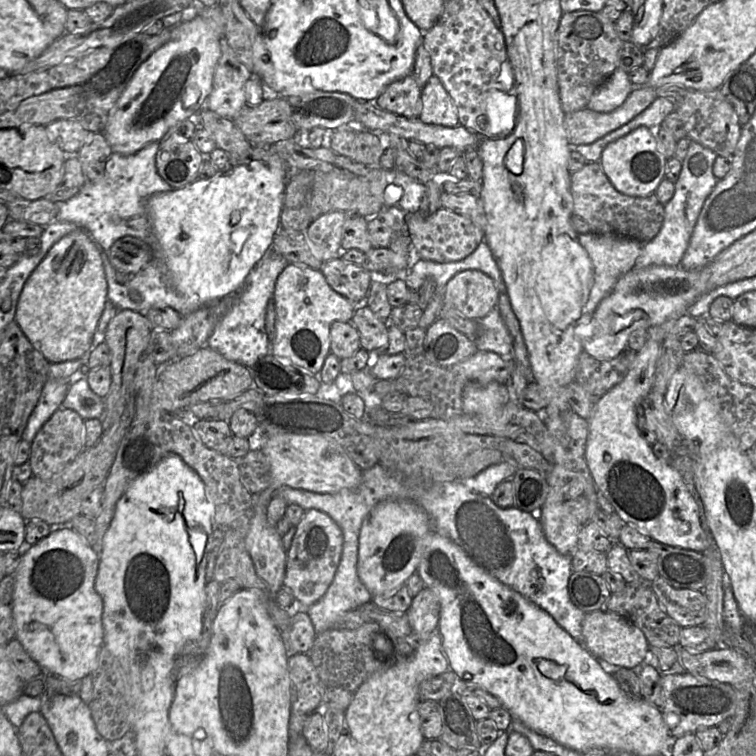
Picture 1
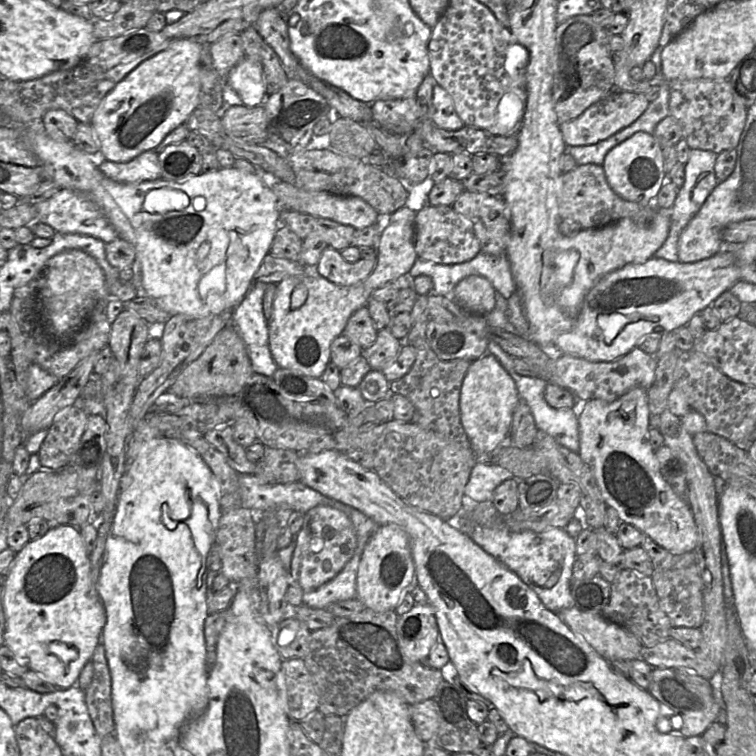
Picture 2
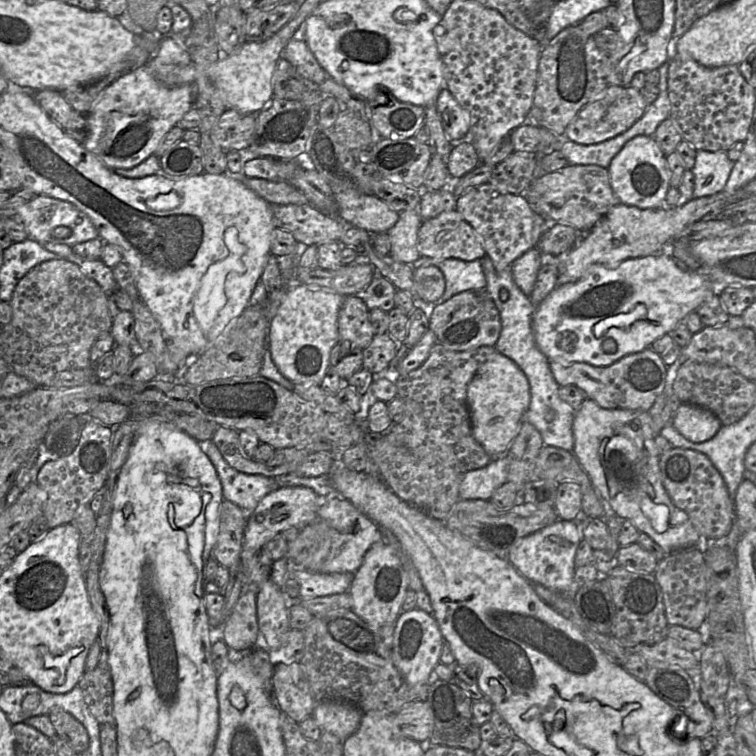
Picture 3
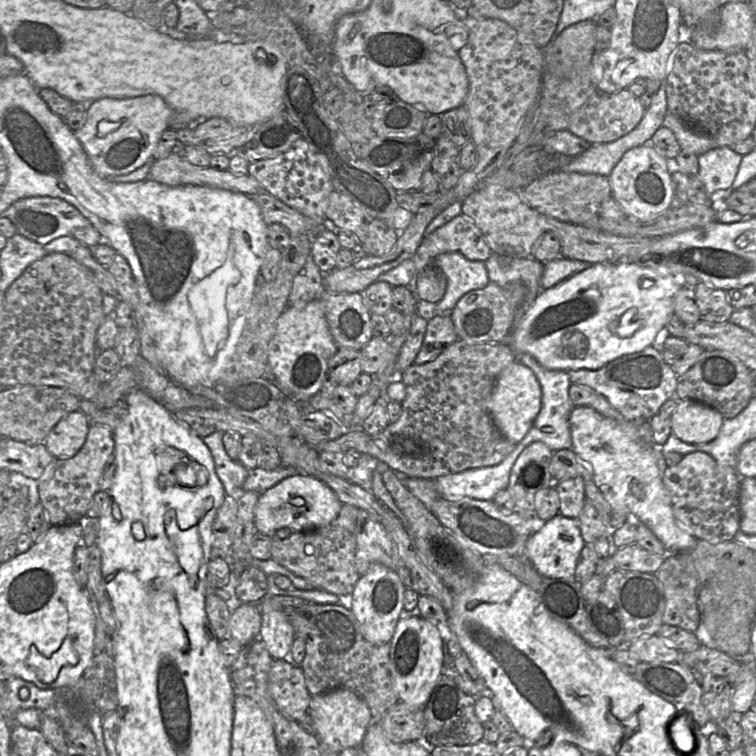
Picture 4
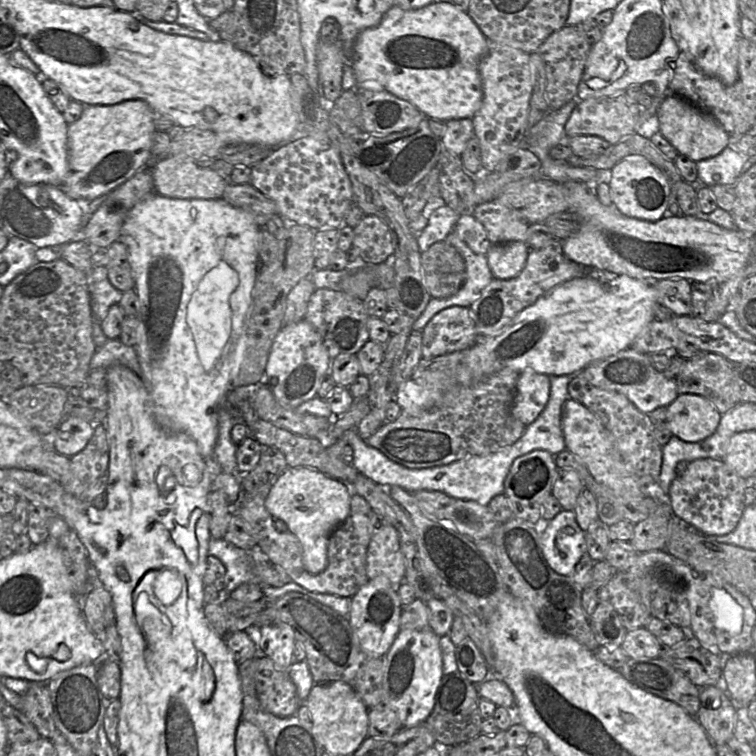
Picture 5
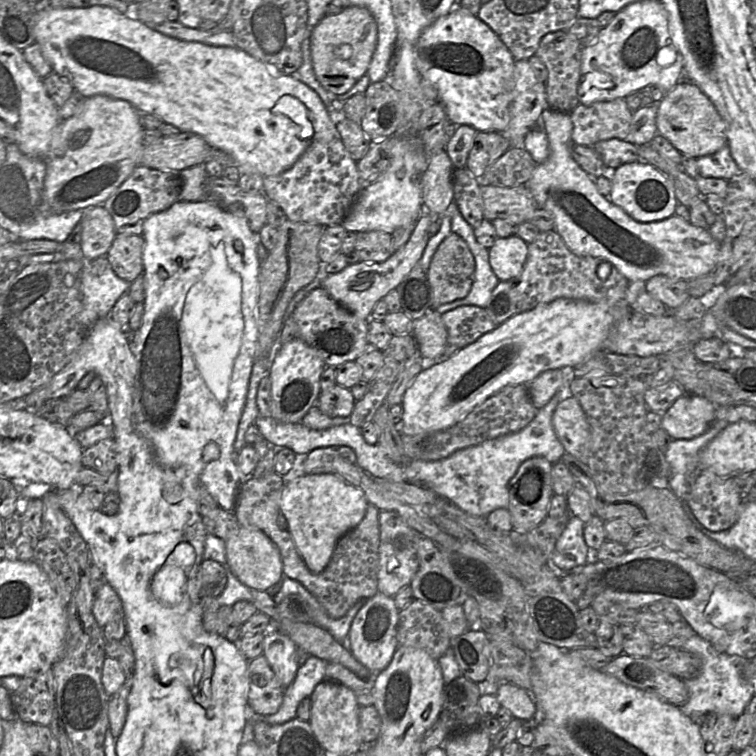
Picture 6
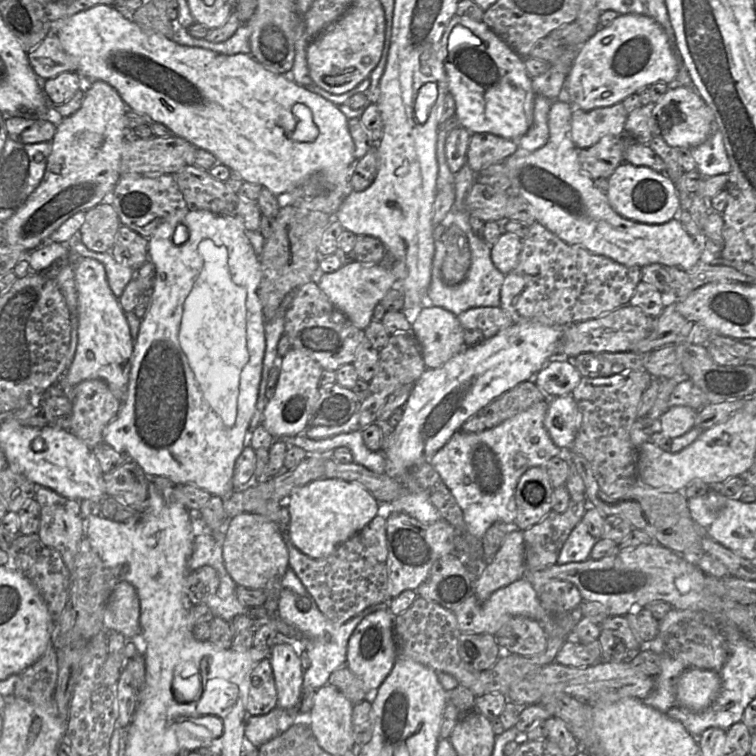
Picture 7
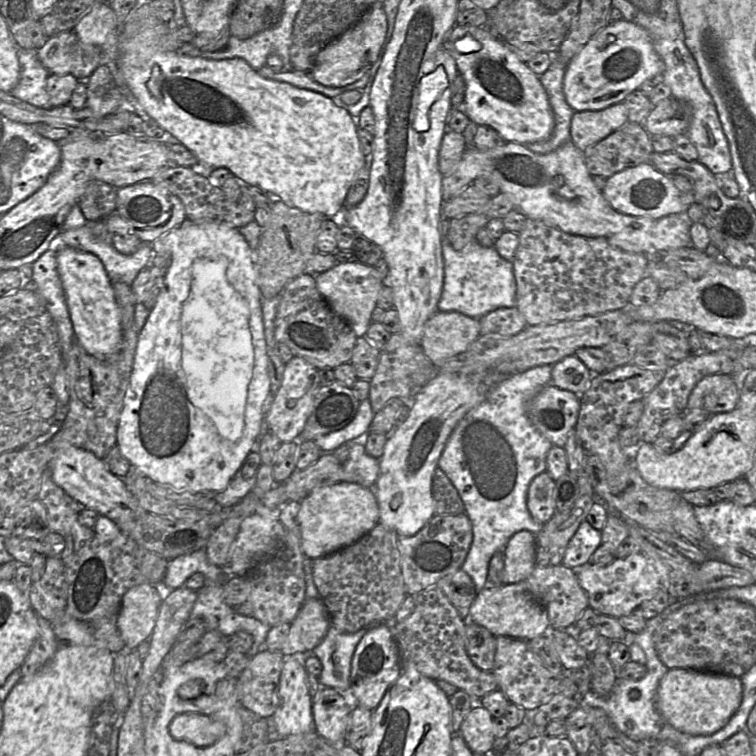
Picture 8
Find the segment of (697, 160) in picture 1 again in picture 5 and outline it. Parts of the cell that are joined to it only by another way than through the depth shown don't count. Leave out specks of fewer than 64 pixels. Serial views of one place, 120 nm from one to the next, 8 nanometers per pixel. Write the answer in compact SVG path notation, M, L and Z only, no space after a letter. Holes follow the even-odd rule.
M732 145L718 155L697 162L698 180L707 187L722 184L735 185L743 173L746 158Z

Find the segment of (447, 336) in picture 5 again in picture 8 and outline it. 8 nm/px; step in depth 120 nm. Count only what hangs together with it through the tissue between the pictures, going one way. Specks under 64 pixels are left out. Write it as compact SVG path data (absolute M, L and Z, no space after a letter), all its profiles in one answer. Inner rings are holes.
M516 307L498 308L479 318L480 334L499 334L512 336L521 332L526 326L526 320Z

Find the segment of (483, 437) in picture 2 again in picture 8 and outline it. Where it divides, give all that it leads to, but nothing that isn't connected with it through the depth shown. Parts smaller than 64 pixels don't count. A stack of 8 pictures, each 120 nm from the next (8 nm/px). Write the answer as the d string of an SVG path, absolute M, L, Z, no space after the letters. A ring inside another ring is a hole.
M569 355L552 366L551 383L576 395L584 393L590 384L592 372L575 355Z

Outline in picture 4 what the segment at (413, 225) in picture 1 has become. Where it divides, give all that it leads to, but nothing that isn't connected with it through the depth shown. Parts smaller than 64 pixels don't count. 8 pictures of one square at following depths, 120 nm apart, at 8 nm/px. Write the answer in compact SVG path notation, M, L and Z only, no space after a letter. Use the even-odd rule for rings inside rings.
M462 213L423 238L413 258L416 276L435 257L447 252L458 252L468 260L483 262L493 254L481 230Z

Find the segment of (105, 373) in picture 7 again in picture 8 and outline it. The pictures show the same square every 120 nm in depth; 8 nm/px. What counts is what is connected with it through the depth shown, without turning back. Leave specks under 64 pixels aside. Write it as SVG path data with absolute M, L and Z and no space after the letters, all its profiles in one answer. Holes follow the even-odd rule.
M64 247L57 255L57 269L65 292L74 339L88 354L98 359L114 354L122 341L121 313L112 282L101 260L90 252Z

